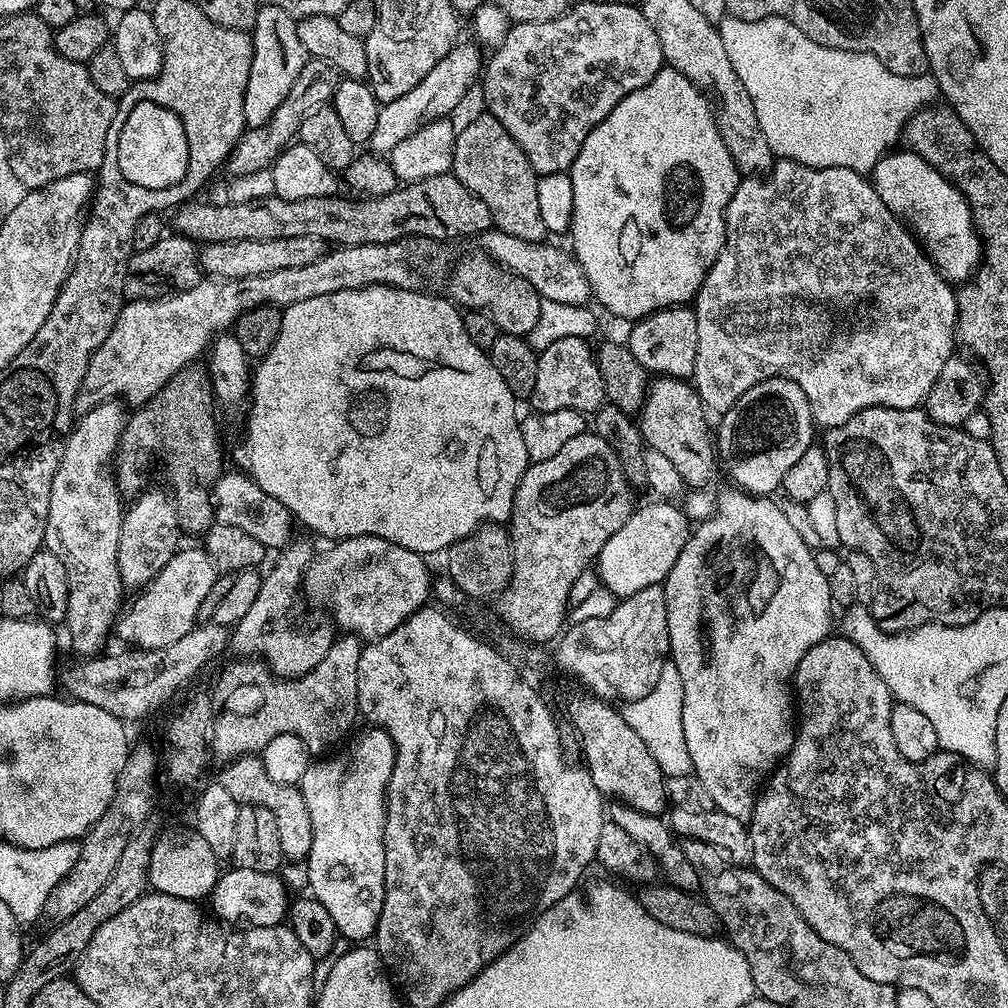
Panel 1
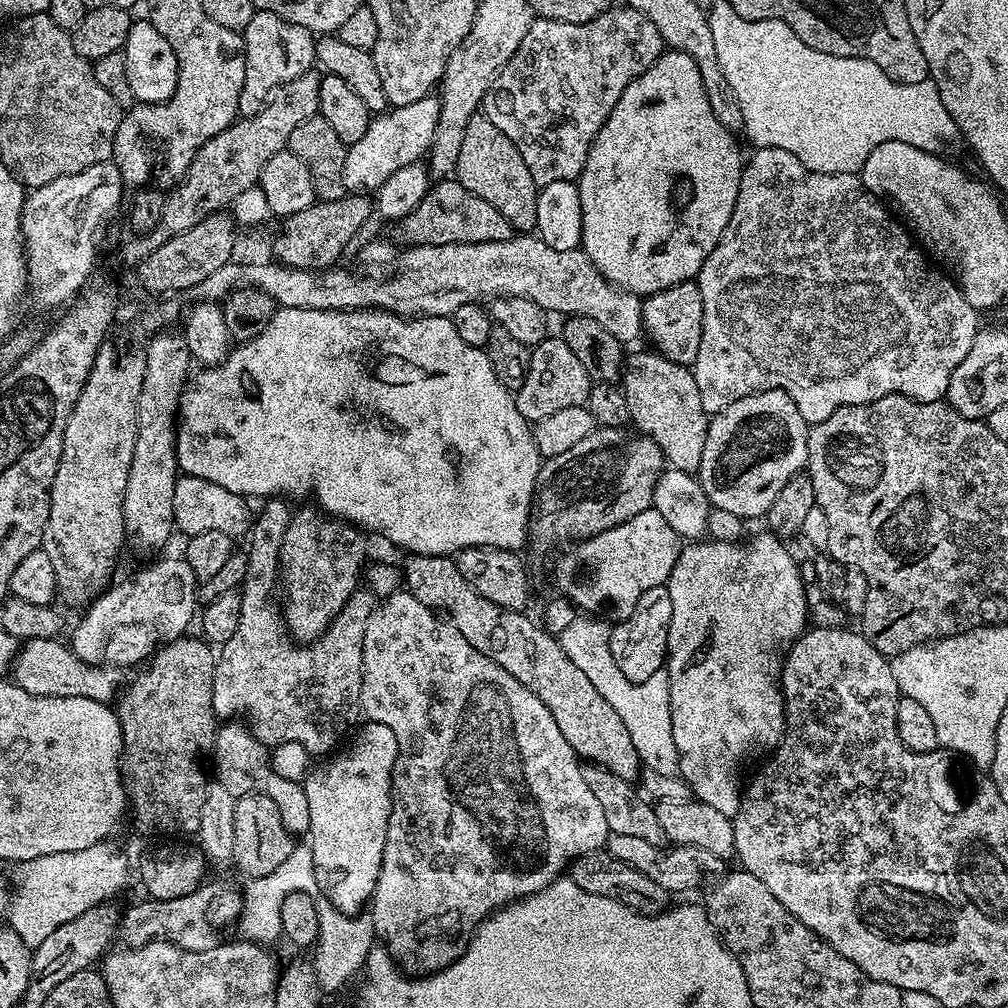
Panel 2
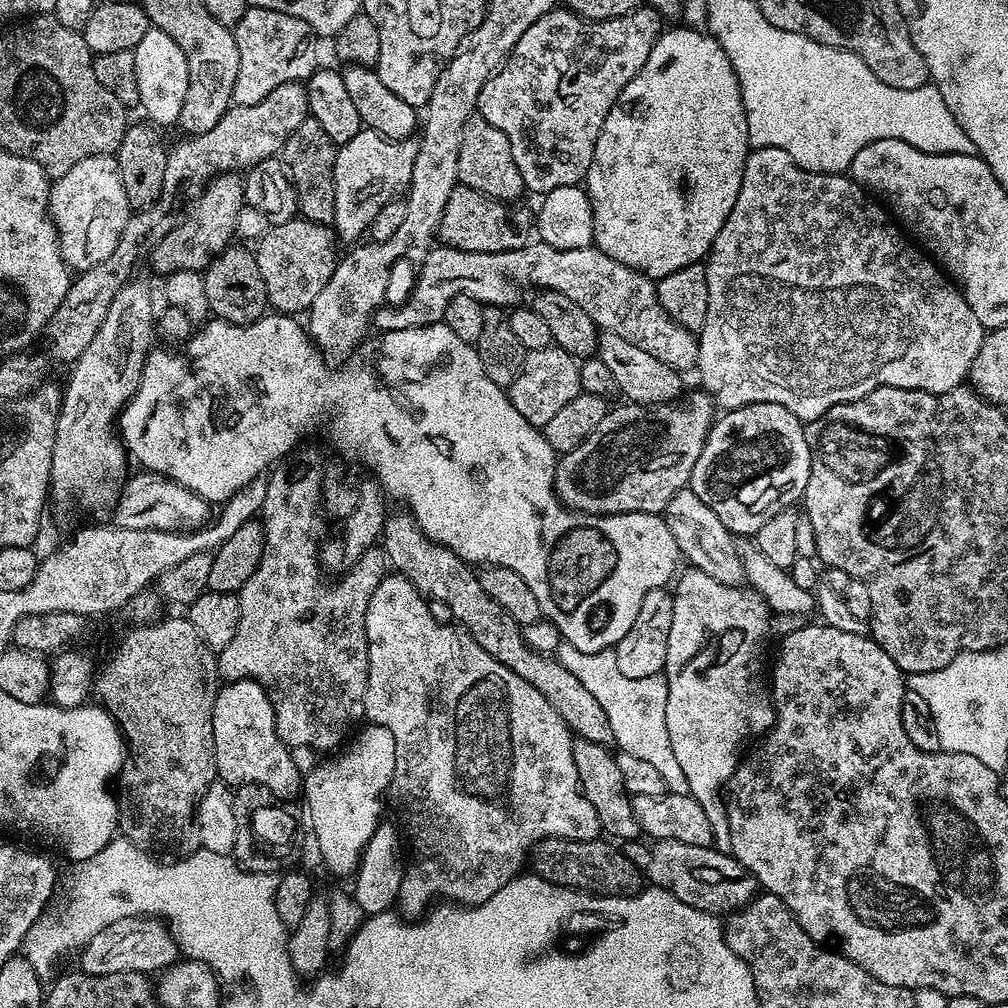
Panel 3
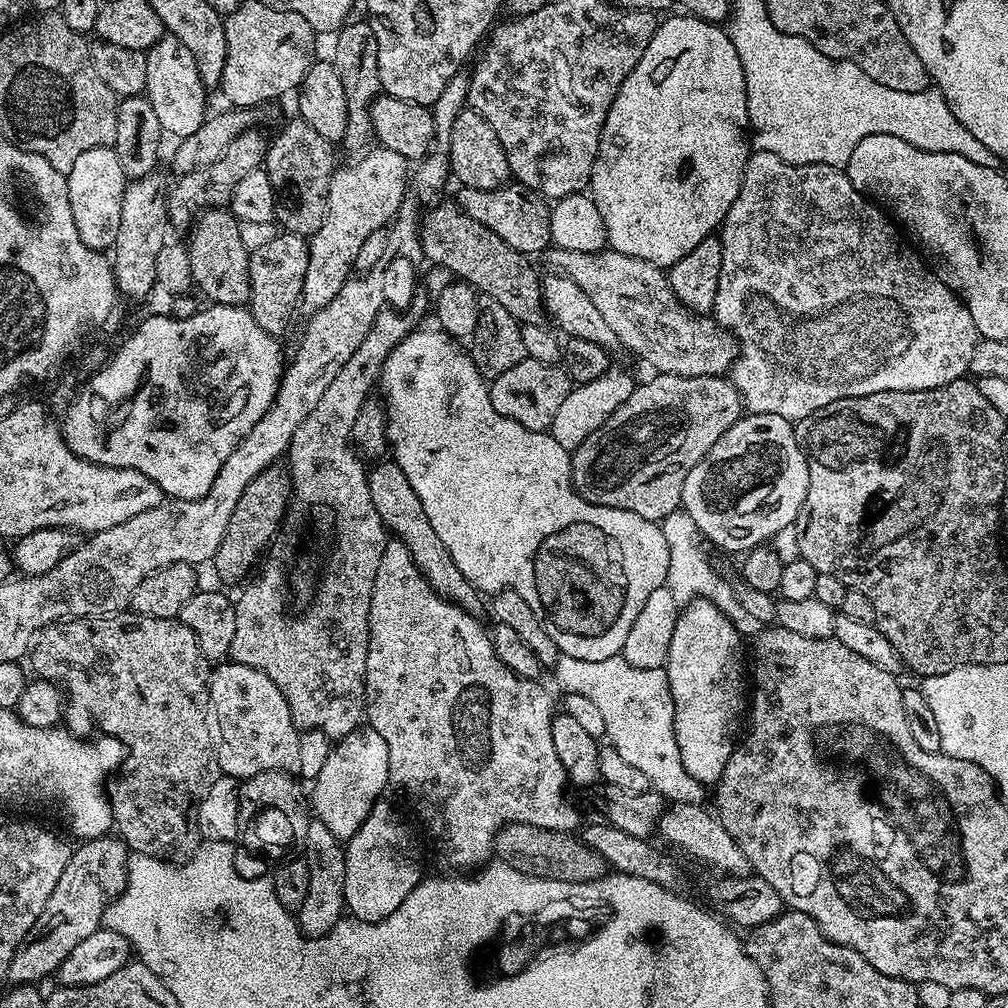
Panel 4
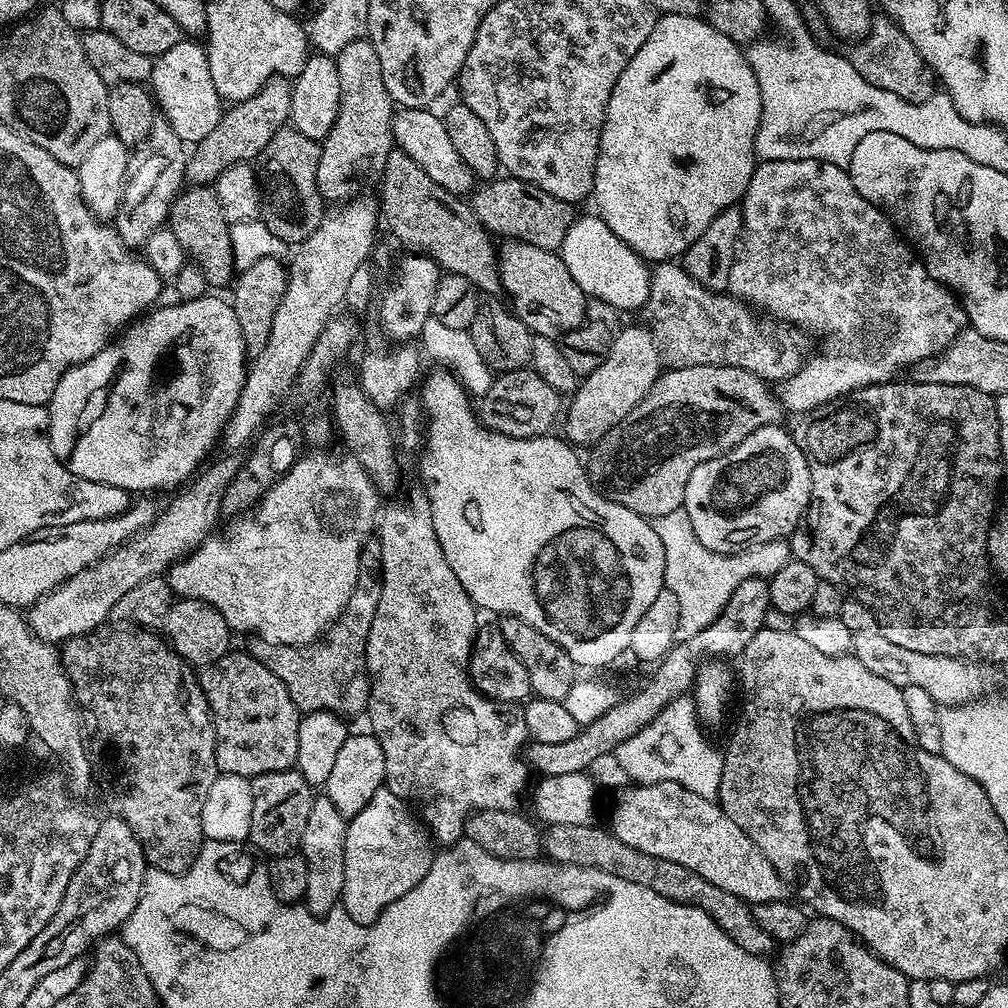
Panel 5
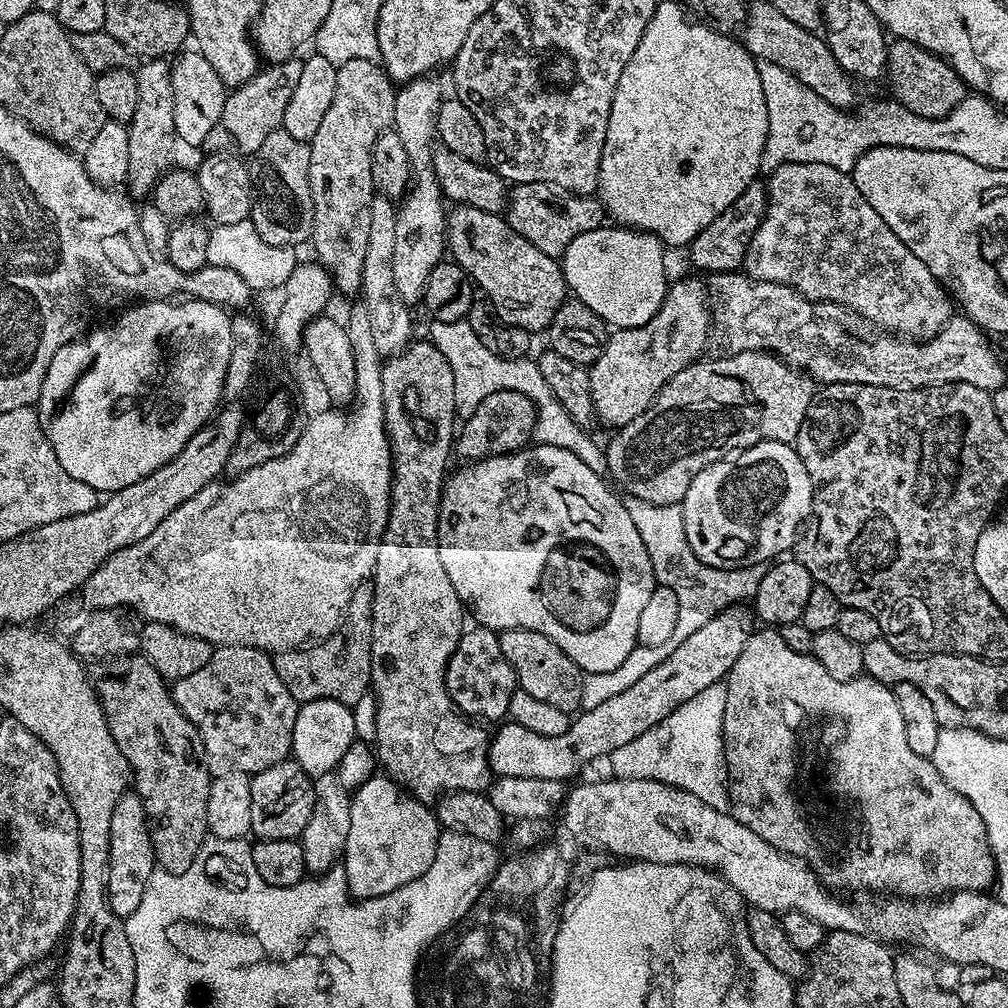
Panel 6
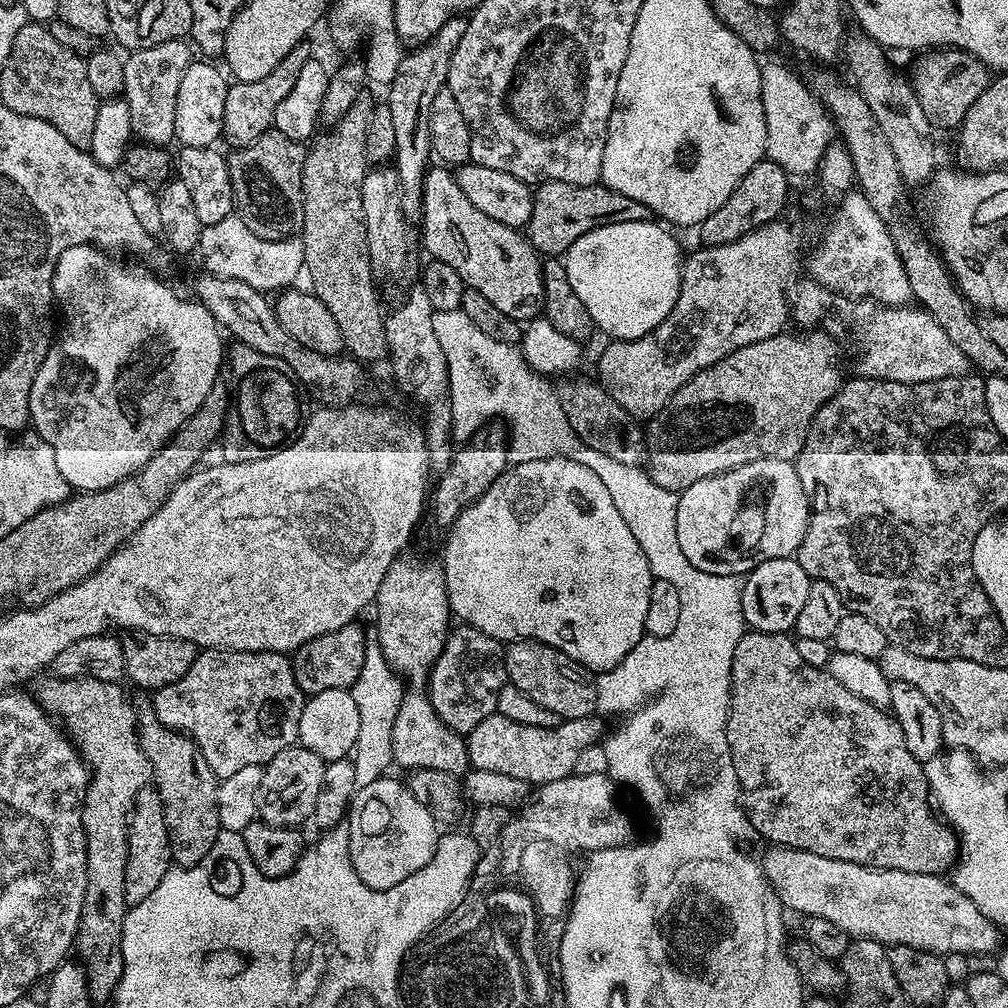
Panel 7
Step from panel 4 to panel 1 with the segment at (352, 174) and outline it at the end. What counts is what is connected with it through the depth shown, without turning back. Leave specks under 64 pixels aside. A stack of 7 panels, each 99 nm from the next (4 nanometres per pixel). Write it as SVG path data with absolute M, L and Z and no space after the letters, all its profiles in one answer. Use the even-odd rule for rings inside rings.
M458 42L454 45L453 48L448 51L448 56L442 58L442 62L438 62L438 66L434 66L434 70L430 70L430 74L426 74L426 78L422 78L422 82L418 82L418 86L414 86L414 90L406 90L406 94L402 94L402 98L394 98L394 102L381 104L378 123L374 126L374 134L370 141L370 148L373 153L390 154L398 142L410 138L422 125L427 124L429 120L441 120L451 117L453 115L451 112L463 102L464 95L466 95L475 84L477 87L478 81L482 76L482 60L480 64L481 49L472 42L463 44L464 43Z

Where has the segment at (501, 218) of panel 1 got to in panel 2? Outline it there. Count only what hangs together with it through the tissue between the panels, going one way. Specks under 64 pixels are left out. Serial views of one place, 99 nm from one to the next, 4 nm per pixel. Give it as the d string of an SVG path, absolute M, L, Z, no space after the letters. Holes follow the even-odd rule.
M477 114L470 118L466 135L462 138L462 150L458 154L454 178L462 186L466 186L466 190L486 198L486 202L490 202L490 206L494 206L494 210L498 210L498 214L502 214L502 218L506 218L506 222L510 222L517 233L528 234L535 229L538 218L538 185L534 178L530 178L530 170L526 170L526 162L522 162L518 146L510 142L510 138L506 138L506 134L502 134L502 130L498 130L498 126L494 126L488 116Z

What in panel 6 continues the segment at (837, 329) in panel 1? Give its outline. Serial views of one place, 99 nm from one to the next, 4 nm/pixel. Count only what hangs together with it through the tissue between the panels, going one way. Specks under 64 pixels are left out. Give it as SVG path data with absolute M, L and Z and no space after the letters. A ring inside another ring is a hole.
M790 162L771 169L768 189L768 209L748 243L743 271L754 280L788 284L806 298L841 304L859 312L872 324L901 337L917 342L936 336L954 315L954 301L945 287L934 278L922 258L910 254L902 246L902 238L882 222L882 217L862 198L851 175L822 162Z

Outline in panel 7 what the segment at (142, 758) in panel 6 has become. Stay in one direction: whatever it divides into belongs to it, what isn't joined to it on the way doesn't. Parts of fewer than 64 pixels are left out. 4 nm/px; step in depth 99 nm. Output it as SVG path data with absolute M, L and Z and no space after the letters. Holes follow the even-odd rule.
M144 710L138 716L138 735L140 737L140 749L146 754L146 758L152 764L152 780L156 793L162 798L164 807L164 821L168 837L172 843L173 861L181 868L192 868L195 864L203 864L209 859L216 843L216 835L221 832L218 822L218 810L216 809L216 785L218 777L210 770L206 758L198 750L198 746L190 736L177 734L158 722L158 718L150 710Z

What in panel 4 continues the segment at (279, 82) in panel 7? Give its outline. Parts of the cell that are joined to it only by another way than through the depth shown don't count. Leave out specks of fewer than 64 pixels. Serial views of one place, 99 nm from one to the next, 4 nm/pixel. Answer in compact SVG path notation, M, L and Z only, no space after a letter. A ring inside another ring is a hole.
M249 130L238 134L226 146L226 150L214 162L210 162L201 168L195 168L183 173L176 185L171 185L167 193L168 222L173 229L184 228L188 230L193 227L197 216L206 208L222 208L232 203L234 186L250 174L250 170L261 167L264 163L264 155L268 152L268 140L260 133L260 130Z

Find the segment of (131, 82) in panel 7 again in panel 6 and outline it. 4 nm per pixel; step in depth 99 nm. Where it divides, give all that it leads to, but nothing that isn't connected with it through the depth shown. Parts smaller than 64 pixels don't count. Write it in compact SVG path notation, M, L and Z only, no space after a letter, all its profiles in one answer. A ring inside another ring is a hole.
M148 58L135 69L138 102L134 102L134 114L126 127L130 138L130 166L126 188L133 197L151 197L153 188L161 176L173 167L172 155L178 149L174 126L174 86L172 66L164 58Z

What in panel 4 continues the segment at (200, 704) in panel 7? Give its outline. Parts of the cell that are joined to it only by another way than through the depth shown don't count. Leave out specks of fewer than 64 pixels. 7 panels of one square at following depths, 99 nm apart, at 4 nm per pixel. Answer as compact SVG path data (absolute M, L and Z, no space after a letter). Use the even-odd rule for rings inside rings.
M235 662L217 663L210 672L208 693L212 699L212 713L216 715L216 753L223 775L243 782L259 772L299 773L298 748L301 729L292 720L290 706L286 698L282 698L282 690L278 690L278 686L270 682L265 672Z

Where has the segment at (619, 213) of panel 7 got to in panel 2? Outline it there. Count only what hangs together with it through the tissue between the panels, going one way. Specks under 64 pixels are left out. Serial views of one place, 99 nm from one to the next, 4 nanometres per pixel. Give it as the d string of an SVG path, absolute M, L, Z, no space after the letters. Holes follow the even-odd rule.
M444 178L433 183L422 202L413 212L406 214L400 221L396 236L401 245L413 244L477 244L478 242L502 242L514 235L514 229L486 198L466 190L455 178Z

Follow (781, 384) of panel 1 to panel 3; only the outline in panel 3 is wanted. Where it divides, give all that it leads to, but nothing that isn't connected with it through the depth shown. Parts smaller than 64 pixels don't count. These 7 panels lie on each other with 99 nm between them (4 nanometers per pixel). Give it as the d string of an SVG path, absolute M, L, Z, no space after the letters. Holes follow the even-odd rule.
M770 402L733 408L713 423L702 454L694 462L690 487L718 514L733 537L751 537L774 514L793 507L803 497L812 465L804 429L802 421L786 406Z

